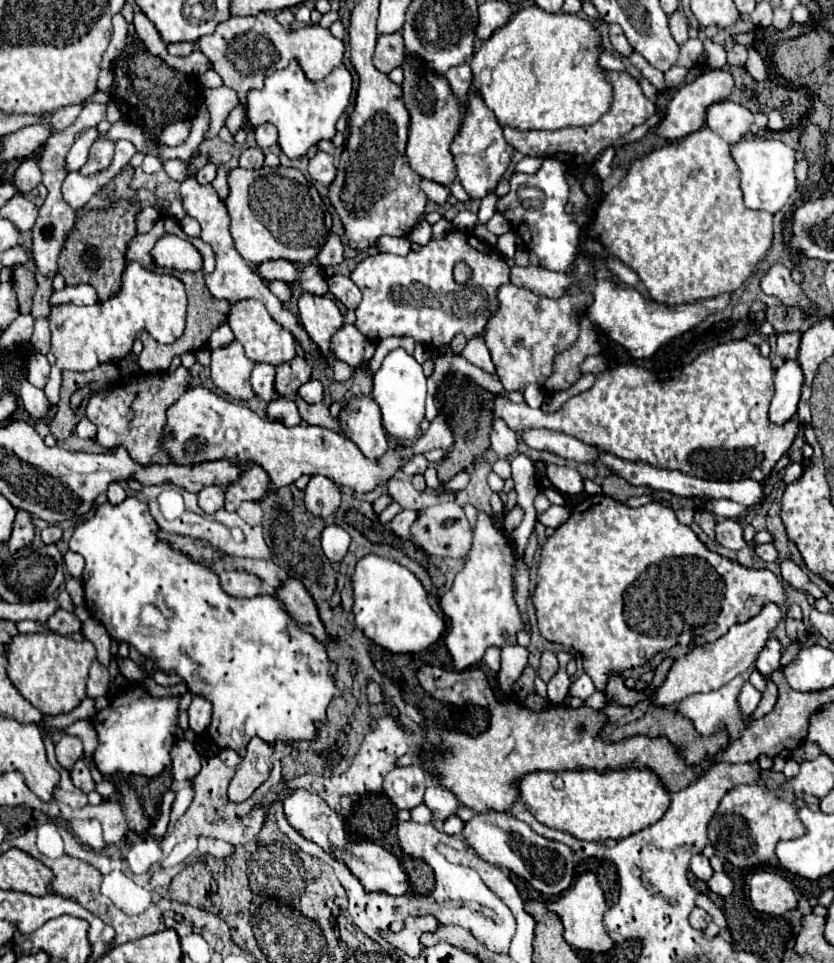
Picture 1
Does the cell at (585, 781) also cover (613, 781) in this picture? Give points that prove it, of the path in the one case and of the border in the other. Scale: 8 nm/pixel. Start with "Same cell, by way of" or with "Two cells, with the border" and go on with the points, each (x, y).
Same cell, by way of (599, 782)

